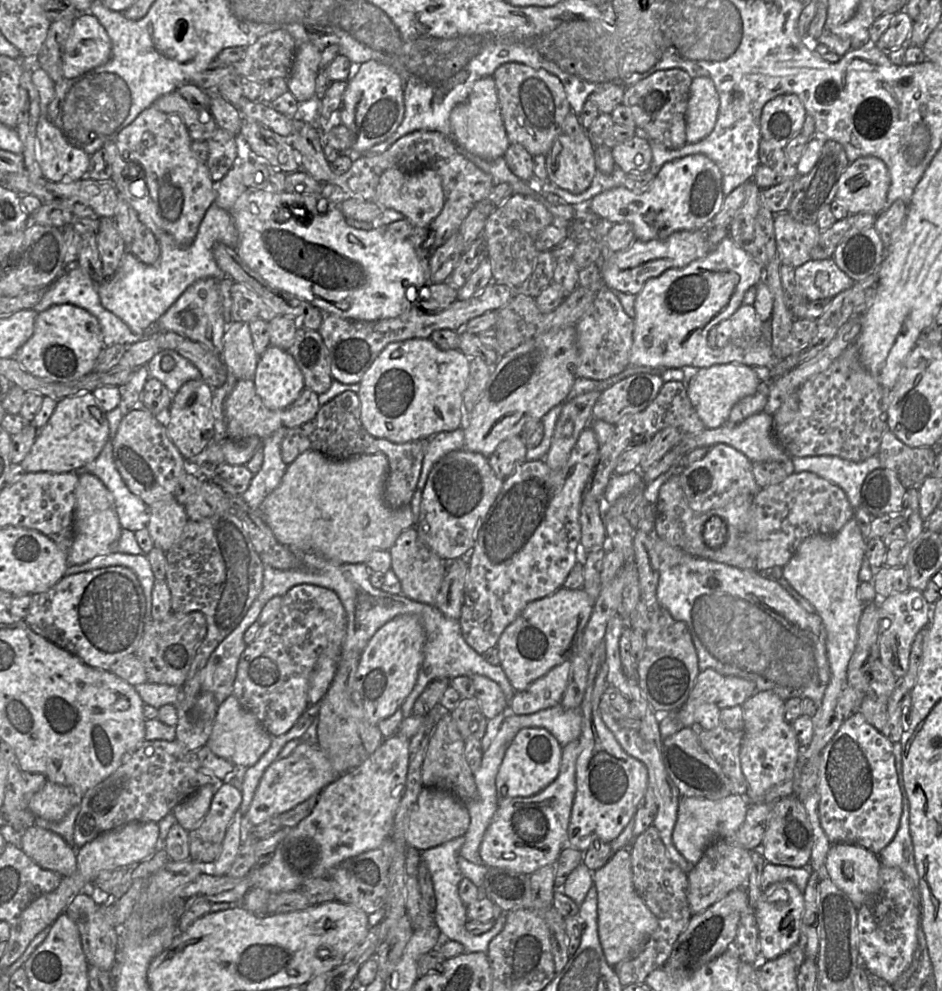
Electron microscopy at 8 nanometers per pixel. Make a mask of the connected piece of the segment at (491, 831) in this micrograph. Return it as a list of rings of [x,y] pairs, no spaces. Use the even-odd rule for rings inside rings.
[[[579,740],[569,742],[562,749],[559,774],[550,785],[533,796],[499,801],[479,848],[484,865],[531,875],[546,865],[556,863],[561,851],[571,847],[567,829],[576,792],[579,754]]]

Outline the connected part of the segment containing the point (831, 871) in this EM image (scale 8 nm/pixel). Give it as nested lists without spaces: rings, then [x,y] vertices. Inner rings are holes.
[[[831,844],[825,876],[847,894],[857,908],[876,892],[881,860],[879,853],[855,844]]]

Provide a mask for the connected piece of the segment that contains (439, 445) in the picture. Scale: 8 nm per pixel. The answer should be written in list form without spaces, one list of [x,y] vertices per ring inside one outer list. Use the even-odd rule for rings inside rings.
[[[460,427],[454,431],[440,432],[429,439],[429,444],[423,458],[417,490],[423,490],[429,473],[441,458],[452,451],[464,449],[464,429]]]

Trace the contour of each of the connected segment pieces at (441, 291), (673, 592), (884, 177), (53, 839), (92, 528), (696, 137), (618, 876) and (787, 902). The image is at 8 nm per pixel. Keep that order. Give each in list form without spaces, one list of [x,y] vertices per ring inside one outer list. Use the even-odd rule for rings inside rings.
[[[448,282],[428,283],[415,293],[412,308],[426,312],[441,311],[457,300],[457,292],[458,289],[452,287]]]
[[[685,555],[678,565],[664,565],[660,562],[660,575],[656,597],[661,608],[668,610],[675,620],[682,621],[687,625],[697,652],[700,672],[713,669],[724,676],[736,676],[749,680],[755,684],[756,692],[770,690],[784,702],[790,698],[809,698],[815,703],[817,709],[820,707],[830,680],[825,626],[818,613],[807,612],[777,581],[766,578],[757,570],[739,569],[726,564]]]
[[[863,156],[849,163],[840,176],[835,201],[842,204],[849,215],[869,212],[878,215],[887,198],[891,178],[886,164],[875,156]]]
[[[33,825],[22,832],[21,850],[41,868],[54,871],[62,877],[72,875],[77,868],[76,848],[71,847],[58,834]]]
[[[81,473],[76,485],[75,497],[73,541],[68,554],[69,565],[84,564],[97,556],[114,553],[122,531],[114,498],[97,476]]]
[[[708,77],[693,78],[686,110],[686,142],[695,144],[713,131],[720,99],[713,81]]]
[[[628,848],[612,854],[608,862],[593,872],[598,895],[598,935],[606,961],[612,967],[635,958],[658,927],[656,916],[645,905],[634,888],[631,855]]]
[[[790,880],[773,883],[762,892],[755,908],[762,960],[775,959],[799,942],[803,912],[803,892]]]

